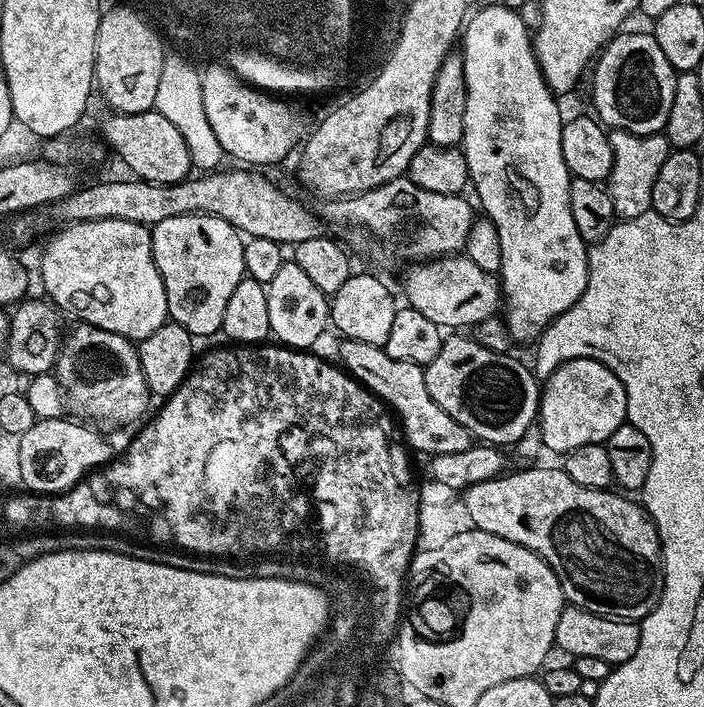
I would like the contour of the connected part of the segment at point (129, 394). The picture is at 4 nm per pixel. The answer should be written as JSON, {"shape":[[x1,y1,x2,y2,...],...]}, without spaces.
{"shape":[[77,323,74,327,61,343,54,369,67,413,75,419,108,428,136,421,150,401,137,345,122,335,89,324]]}

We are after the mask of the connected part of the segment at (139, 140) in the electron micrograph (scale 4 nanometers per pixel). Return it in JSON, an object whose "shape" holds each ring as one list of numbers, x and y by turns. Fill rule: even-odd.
{"shape":[[139,112,138,114,108,114,104,120,103,143,120,155,120,160,129,168,137,180,149,180,155,184,177,184,189,179,194,165,190,150,178,134,178,129,161,112]]}

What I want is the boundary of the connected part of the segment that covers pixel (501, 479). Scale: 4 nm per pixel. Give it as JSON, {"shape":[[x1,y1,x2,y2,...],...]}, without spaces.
{"shape":[[528,466,523,470,516,470,520,472,510,473,511,471,509,471,507,474,498,475,486,482,469,484,467,488,463,489,464,502,462,502,462,509,473,518,472,528,481,532,498,534,498,538,506,538,518,546,526,546,526,550,539,554,550,566,550,570,554,570,554,574,562,586,564,599,571,607,581,608,590,614,598,614,611,620,630,620,633,622,645,620,654,610,656,603,659,602,664,589,664,558,660,555,660,535,656,529,656,524,650,518,650,514,644,508,643,503,636,501,635,504,634,501,627,500,629,498,627,495,621,494,619,491,616,491,617,493,612,492,613,490,608,488,578,486,578,482,574,482,574,478,570,478,570,474,566,474,563,467,540,467]]}

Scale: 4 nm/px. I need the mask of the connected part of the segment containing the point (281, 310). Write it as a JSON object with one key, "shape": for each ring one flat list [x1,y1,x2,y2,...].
{"shape":[[286,262,272,281,266,285,266,311,270,314,270,333,283,347,308,350,330,328,330,300,318,286,314,286,302,266]]}

